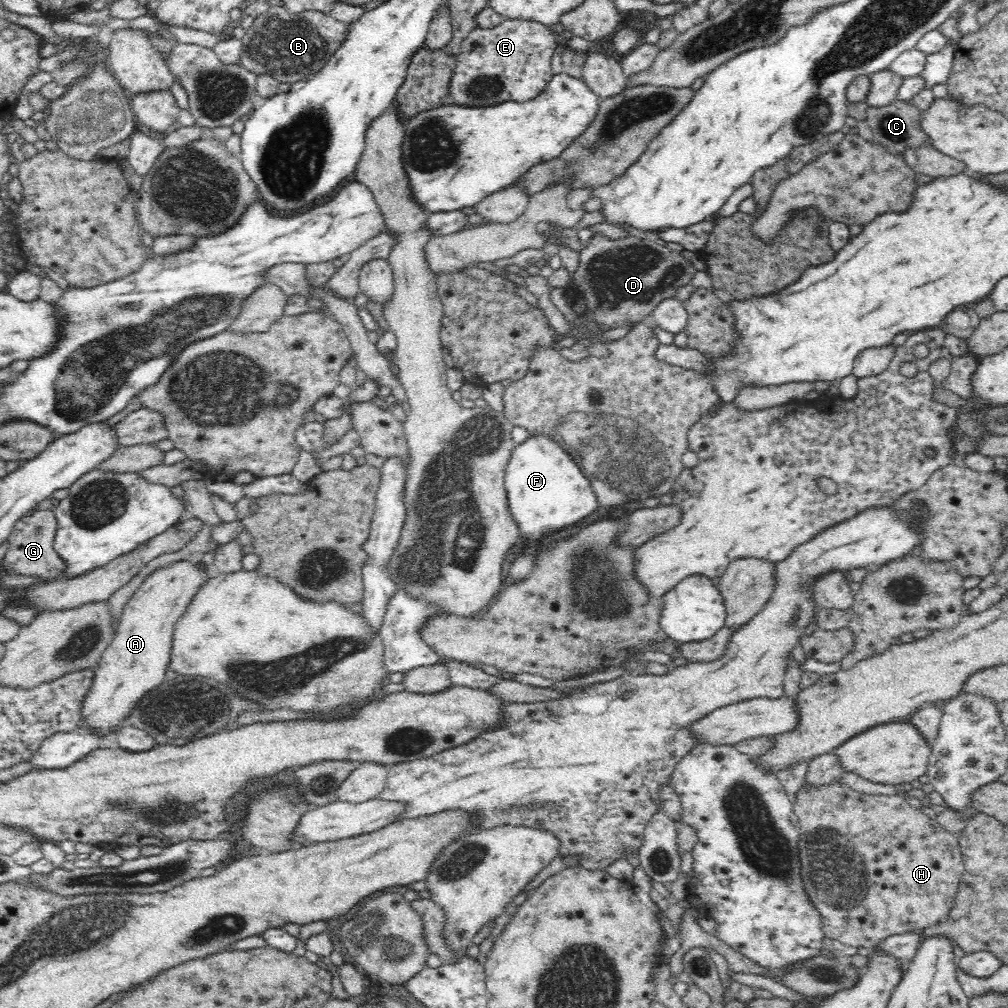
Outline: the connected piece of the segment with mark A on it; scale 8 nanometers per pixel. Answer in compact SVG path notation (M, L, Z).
M181 560L151 572L124 606L114 638L102 654L101 662L93 670L92 686L88 688L88 694L82 700L82 706L80 706L80 715L83 718L82 728L91 730L100 738L111 733L116 734L124 727L124 722L128 720L134 707L142 698L166 680L166 672L170 669L172 660L174 628L178 620L186 614L202 584L208 580L208 574L198 565L192 561Z

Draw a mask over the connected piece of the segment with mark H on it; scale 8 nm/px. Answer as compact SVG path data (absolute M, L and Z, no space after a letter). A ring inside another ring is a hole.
M841 779L832 782L832 784L822 784L820 786L809 786L805 781L800 786L800 790L796 792L793 800L794 814L798 817L798 826L801 828L800 836L800 857L802 866L803 885L814 903L814 906L821 914L822 930L826 938L837 940L843 945L849 947L864 947L871 949L880 944L885 938L904 934L914 928L933 926L946 916L954 905L954 897L956 896L958 884L965 873L963 865L963 854L959 845L959 835L946 831L936 819L932 819L922 813L921 810L912 808L899 795L870 795L865 792L855 791Z

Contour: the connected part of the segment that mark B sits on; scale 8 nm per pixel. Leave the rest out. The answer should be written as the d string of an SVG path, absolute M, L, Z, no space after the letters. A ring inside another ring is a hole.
M283 6L270 7L266 12L259 14L252 25L245 30L242 37L242 55L237 64L242 64L248 71L258 75L270 75L273 79L288 84L294 84L308 75L317 73L328 59L342 46L346 38L346 28L348 24L336 20L327 13L320 11L304 11L292 14Z

